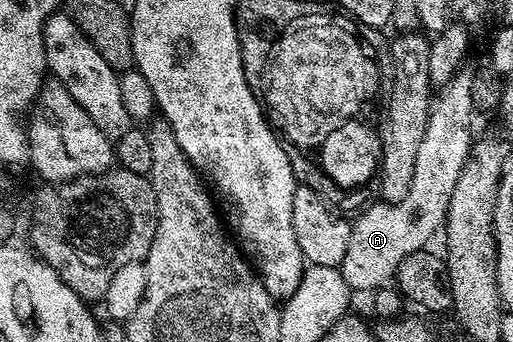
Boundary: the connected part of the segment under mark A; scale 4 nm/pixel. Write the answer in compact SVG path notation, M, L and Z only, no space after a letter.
M468 67L461 68L456 78L443 86L433 100L426 135L422 135L422 147L418 147L418 159L414 159L414 179L410 179L410 191L406 191L406 197L391 203L369 204L359 214L361 217L352 221L350 247L346 247L346 259L342 259L338 268L342 279L346 279L354 291L377 291L387 286L395 278L402 261L412 252L423 250L439 229L441 232L448 216L450 195L474 144L473 78L473 71Z

